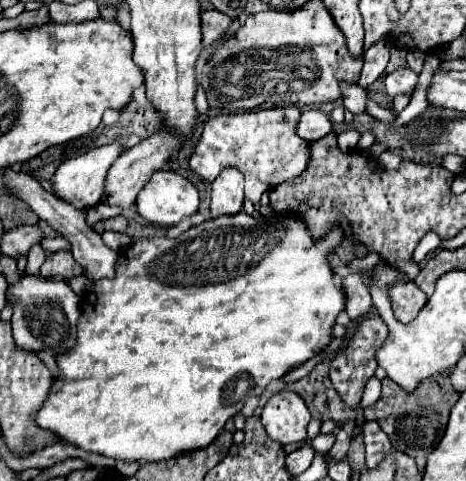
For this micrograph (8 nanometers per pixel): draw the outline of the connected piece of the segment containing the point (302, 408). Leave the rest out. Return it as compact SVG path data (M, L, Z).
M287 389L275 393L261 413L267 435L279 443L303 443L309 419L311 413L301 395Z

